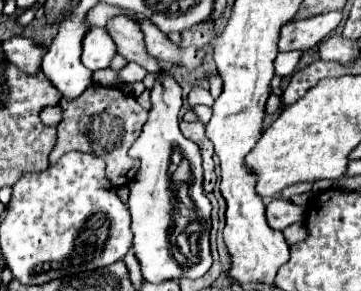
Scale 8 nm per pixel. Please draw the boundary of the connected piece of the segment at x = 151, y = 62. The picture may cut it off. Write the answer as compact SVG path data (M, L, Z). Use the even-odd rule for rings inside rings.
M113 17L107 25L107 33L113 37L117 45L117 53L123 55L127 61L135 61L137 65L145 67L149 73L163 73L165 65L161 65L155 57L147 55L143 43L143 31L139 31L139 23L129 17Z

